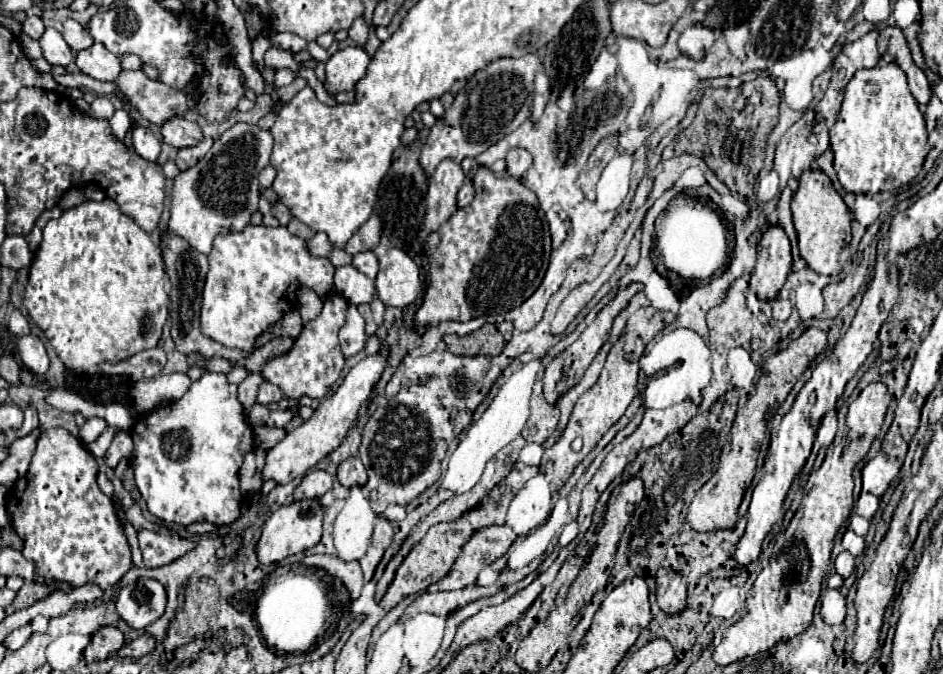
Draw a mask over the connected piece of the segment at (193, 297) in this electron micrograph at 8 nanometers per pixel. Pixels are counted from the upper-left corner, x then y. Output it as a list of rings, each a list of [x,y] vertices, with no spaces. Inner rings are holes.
[[[165,232],[163,240],[161,240],[161,248],[163,248],[163,258],[165,258],[165,268],[171,280],[171,338],[177,346],[179,352],[183,354],[191,354],[191,352],[199,352],[205,358],[211,356],[223,356],[229,360],[239,360],[249,356],[247,352],[239,352],[239,350],[231,350],[225,348],[223,344],[207,338],[201,334],[199,330],[199,308],[201,308],[201,292],[203,292],[203,284],[205,284],[205,276],[207,276],[207,256],[195,252],[183,238],[175,236],[173,232]]]

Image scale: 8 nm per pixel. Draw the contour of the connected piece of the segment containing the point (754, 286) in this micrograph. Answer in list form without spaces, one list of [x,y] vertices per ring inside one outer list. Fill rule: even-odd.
[[[771,226],[763,234],[757,248],[757,266],[751,274],[749,288],[759,300],[777,298],[791,272],[791,246],[781,226]]]

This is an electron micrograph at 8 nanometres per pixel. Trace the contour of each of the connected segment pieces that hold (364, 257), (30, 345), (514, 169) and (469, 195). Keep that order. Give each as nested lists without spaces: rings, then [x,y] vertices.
[[[361,252],[361,254],[357,254],[351,264],[353,264],[359,272],[363,272],[367,278],[375,280],[377,270],[379,270],[379,264],[377,264],[377,258],[375,258],[373,252]]]
[[[29,334],[29,336],[19,338],[17,350],[19,350],[19,356],[21,356],[25,368],[31,370],[33,374],[43,376],[49,370],[49,356],[47,356],[45,344],[41,342],[39,336]]]
[[[511,148],[505,156],[505,162],[507,162],[507,172],[515,178],[521,178],[531,166],[531,154],[525,148]]]
[[[467,178],[467,180],[465,180],[465,184],[463,184],[463,186],[461,186],[461,190],[459,190],[457,206],[459,206],[459,208],[467,206],[467,204],[473,200],[473,196],[475,196],[475,186],[473,186],[473,182]]]

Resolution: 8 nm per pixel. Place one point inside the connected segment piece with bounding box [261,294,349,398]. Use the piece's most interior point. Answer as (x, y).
(313, 364)

